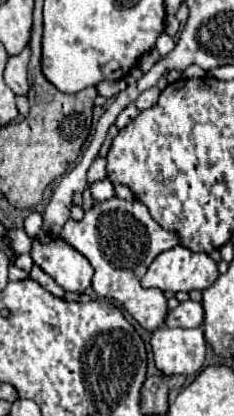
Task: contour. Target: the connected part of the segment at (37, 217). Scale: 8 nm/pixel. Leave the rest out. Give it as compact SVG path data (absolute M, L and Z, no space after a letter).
M32 212L32 214L24 220L24 230L26 230L30 236L36 236L36 234L42 230L42 214Z

